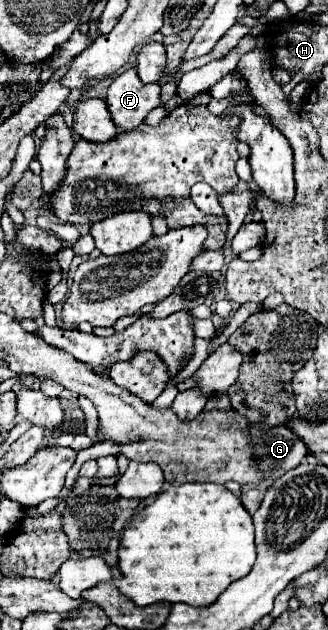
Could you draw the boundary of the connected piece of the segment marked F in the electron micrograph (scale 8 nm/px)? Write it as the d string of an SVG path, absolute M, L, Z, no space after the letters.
M129 68L111 82L105 102L113 122L121 130L135 130L153 108L161 106L159 94L161 88L157 82L143 84L135 68Z

